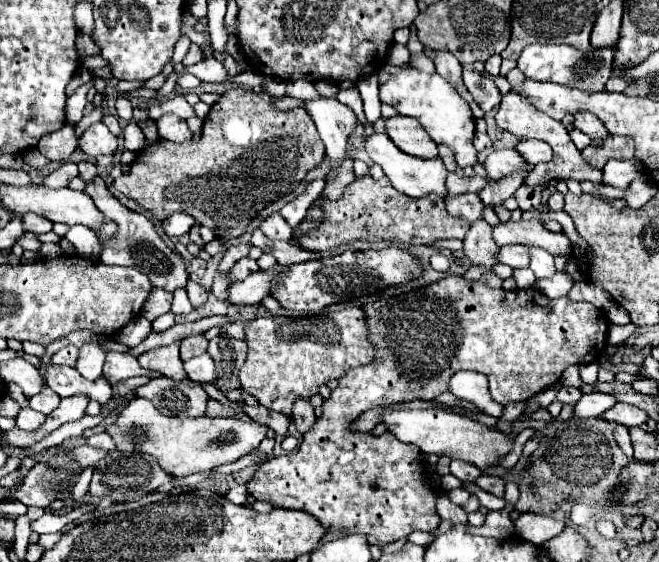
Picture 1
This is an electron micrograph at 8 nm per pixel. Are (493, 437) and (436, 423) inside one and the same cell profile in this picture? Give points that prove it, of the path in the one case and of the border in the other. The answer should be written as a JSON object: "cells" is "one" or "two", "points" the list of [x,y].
{"cells":"one","points":[[464,437]]}

